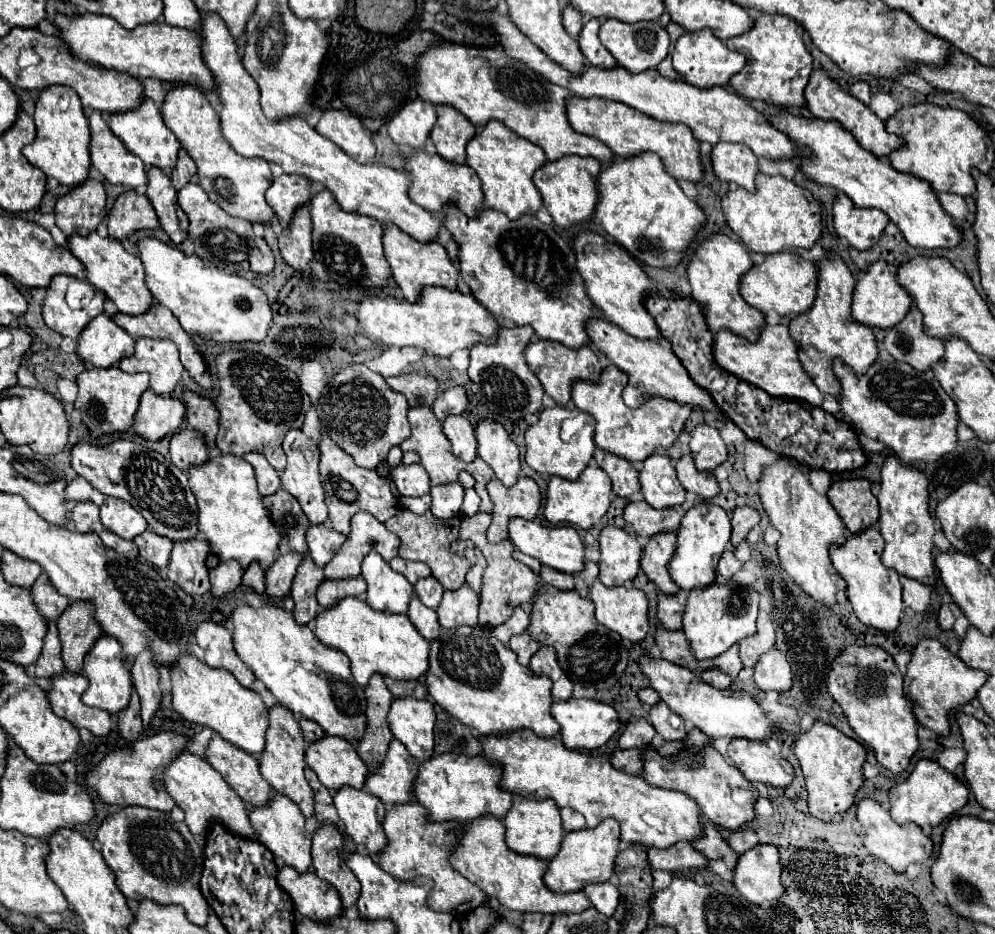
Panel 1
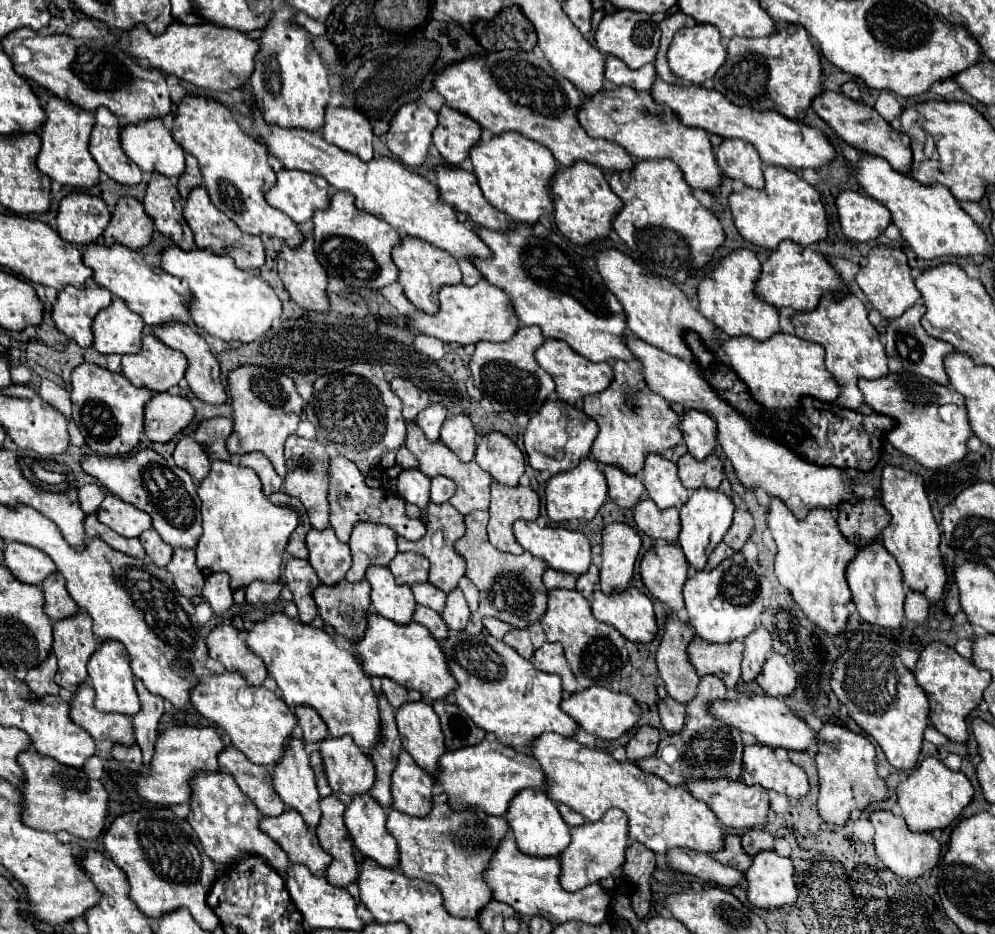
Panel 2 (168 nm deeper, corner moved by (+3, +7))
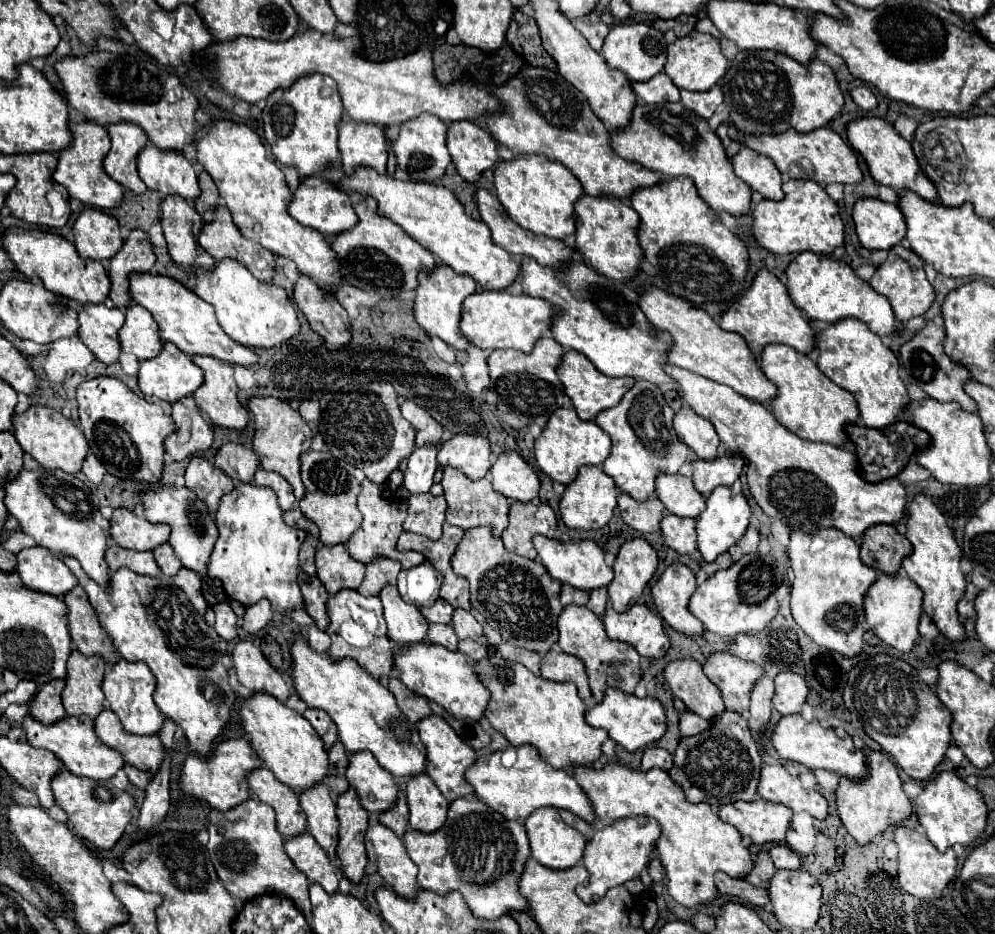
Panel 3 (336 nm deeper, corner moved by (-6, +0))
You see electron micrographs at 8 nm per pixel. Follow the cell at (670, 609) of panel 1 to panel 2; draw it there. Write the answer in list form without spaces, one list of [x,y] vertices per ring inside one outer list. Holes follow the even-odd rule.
[[[669,616],[665,624],[663,642],[657,648],[657,670],[669,696],[681,704],[689,704],[697,696],[697,682],[699,676],[695,674],[687,646],[695,634],[681,624],[675,616]]]

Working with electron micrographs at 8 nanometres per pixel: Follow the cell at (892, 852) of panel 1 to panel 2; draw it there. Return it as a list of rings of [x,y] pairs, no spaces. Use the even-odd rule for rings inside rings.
[[[877,810],[871,816],[871,824],[875,826],[875,850],[881,862],[899,878],[915,880],[919,876],[925,876],[935,868],[941,856],[941,844],[935,840],[933,834],[919,834],[911,832],[905,824],[905,820],[893,812]]]

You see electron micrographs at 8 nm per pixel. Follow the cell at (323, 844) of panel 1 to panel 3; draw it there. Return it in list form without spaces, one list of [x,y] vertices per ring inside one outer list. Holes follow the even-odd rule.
[[[348,789],[346,793],[338,797],[336,815],[340,821],[336,855],[350,883],[358,883],[368,863],[366,847],[364,847],[364,831],[368,825],[368,813],[360,807],[356,793]]]

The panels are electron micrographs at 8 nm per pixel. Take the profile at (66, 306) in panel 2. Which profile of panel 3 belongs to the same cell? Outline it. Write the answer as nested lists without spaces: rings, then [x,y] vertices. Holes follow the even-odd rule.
[[[86,303],[78,313],[78,337],[82,343],[106,365],[118,361],[118,329],[122,327],[124,313],[118,307],[106,307],[104,303]]]

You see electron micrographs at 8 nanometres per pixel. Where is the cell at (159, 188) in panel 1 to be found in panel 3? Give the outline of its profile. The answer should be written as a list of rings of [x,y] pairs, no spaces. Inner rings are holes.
[[[168,195],[162,201],[160,225],[168,241],[168,253],[180,267],[192,271],[214,267],[212,255],[198,243],[202,217],[198,217],[190,201],[178,195]]]

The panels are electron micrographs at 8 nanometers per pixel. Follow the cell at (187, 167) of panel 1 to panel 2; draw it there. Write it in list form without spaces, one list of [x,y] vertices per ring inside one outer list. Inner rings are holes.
[[[185,154],[185,162],[187,162],[187,170],[185,170],[185,174],[177,180],[177,188],[179,188],[181,198],[187,198],[187,196],[189,196],[189,190],[193,190],[193,188],[197,188],[197,186],[203,184],[203,176],[201,176],[197,158],[193,158],[191,154]]]

